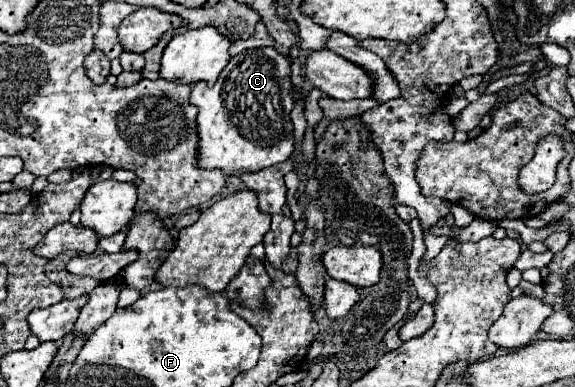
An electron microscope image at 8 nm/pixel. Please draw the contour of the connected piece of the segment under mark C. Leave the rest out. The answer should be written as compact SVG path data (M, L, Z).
M273 46L245 50L233 56L211 88L207 86L207 82L193 84L191 100L199 108L199 164L203 164L203 168L221 168L227 176L231 176L247 170L255 172L285 162L293 154L293 124L289 118L289 112L295 106L295 94L291 84L291 58L287 54L281 54Z

